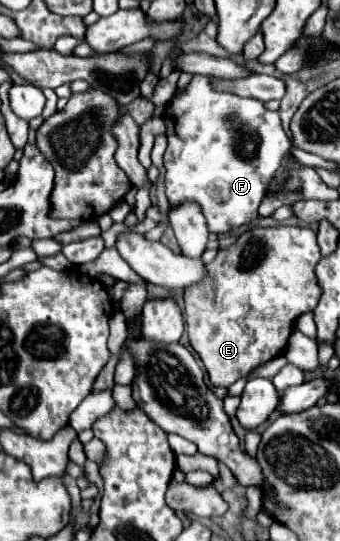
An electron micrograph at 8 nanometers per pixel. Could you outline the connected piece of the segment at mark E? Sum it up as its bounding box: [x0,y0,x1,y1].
[184,227,322,387]

